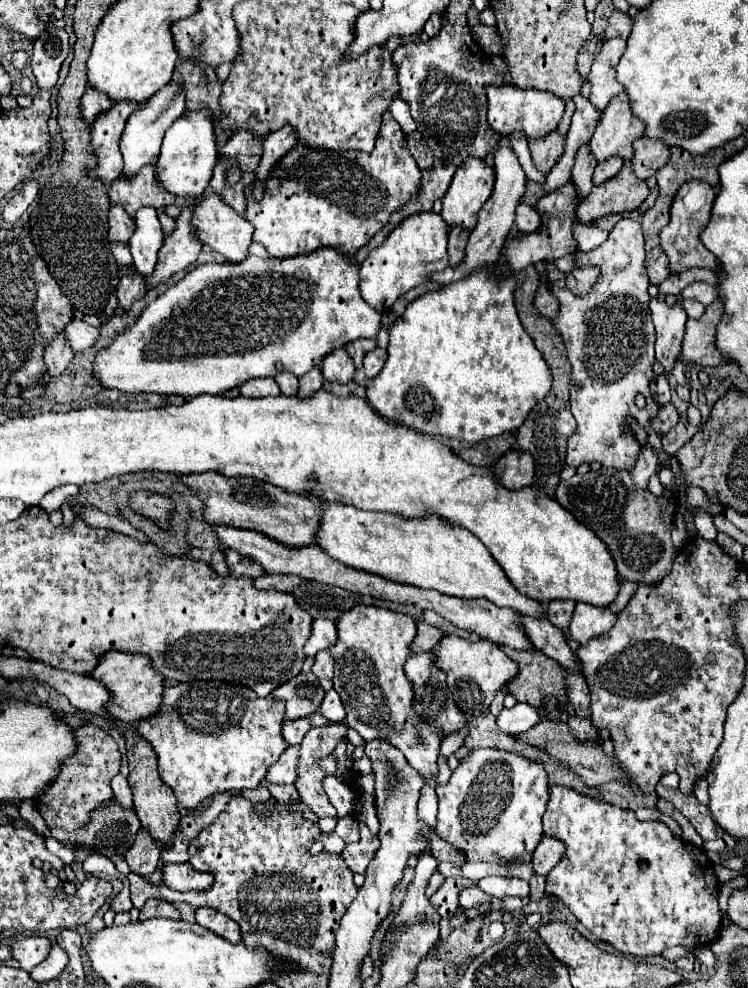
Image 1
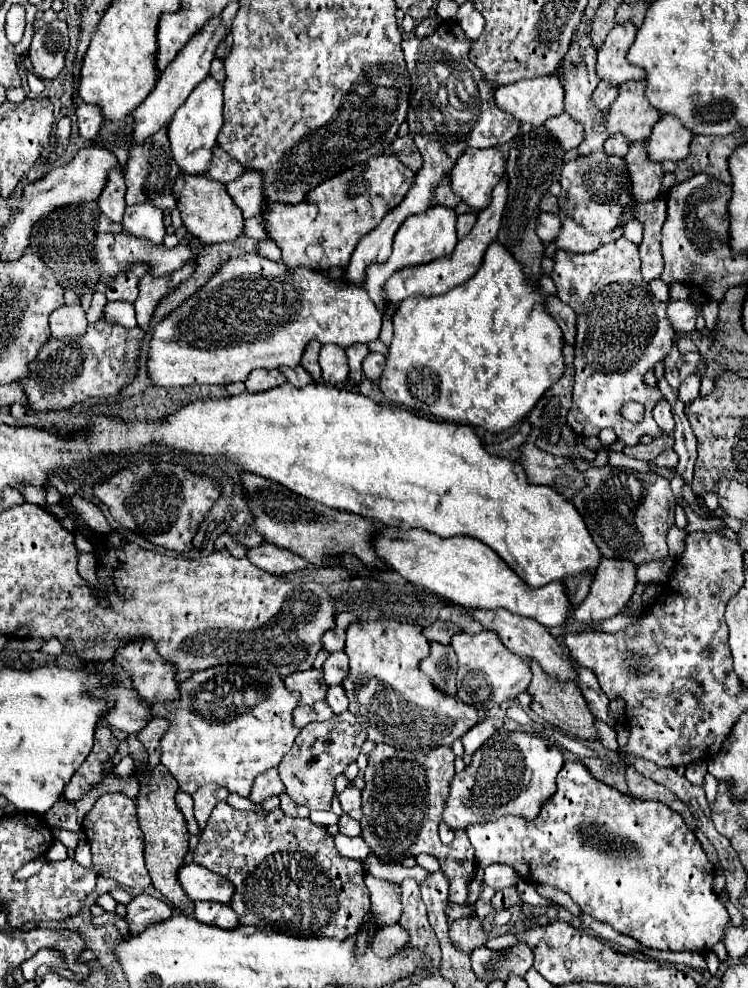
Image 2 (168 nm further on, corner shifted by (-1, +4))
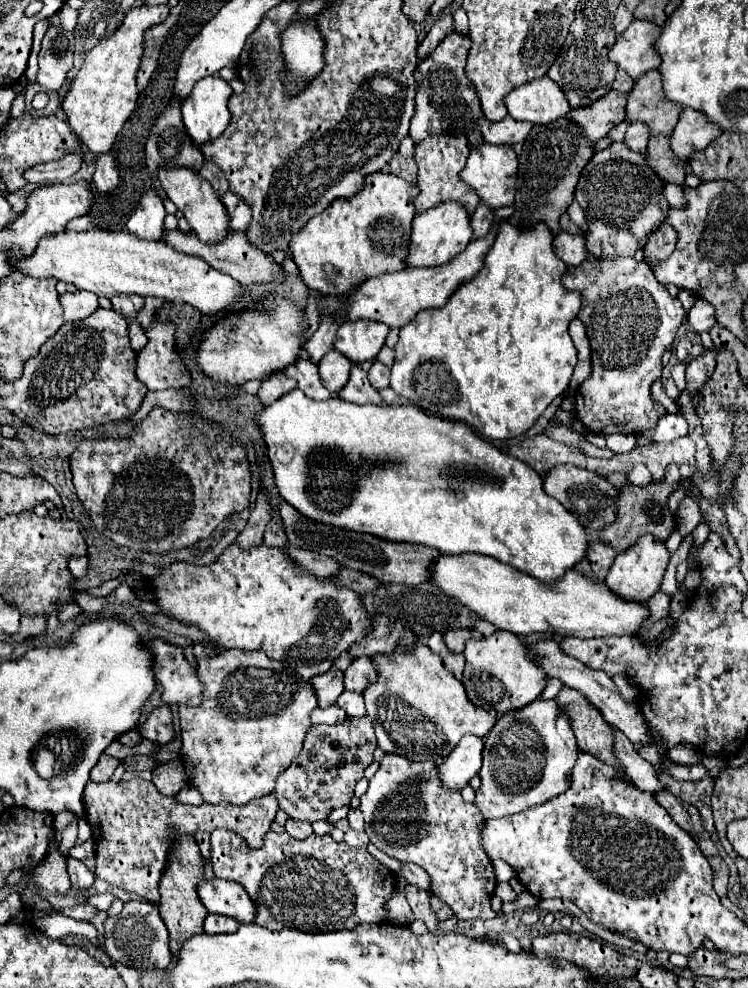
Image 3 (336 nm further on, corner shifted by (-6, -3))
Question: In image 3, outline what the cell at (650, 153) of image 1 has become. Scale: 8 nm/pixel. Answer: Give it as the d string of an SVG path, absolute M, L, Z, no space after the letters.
M685 108L671 134L671 148L679 158L689 160L695 150L707 148L707 144L717 136L721 136L719 124L711 124L711 120L701 112Z

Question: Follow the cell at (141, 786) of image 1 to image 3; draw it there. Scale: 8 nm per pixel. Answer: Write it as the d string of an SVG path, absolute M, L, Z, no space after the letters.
M179 836L179 840L175 840L175 844L169 852L169 864L167 864L167 870L159 884L159 892L161 892L159 912L161 912L161 918L169 930L169 936L171 936L169 948L171 948L173 958L179 956L179 948L183 948L183 944L191 936L205 934L203 920L207 916L207 910L203 908L203 904L197 896L199 882L203 882L203 856L199 852L199 846L193 836Z

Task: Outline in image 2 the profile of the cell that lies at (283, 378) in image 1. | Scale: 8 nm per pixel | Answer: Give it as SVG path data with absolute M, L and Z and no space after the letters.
M282 367L280 369L280 373L288 379L288 383L292 383L296 389L302 389L304 385L308 385L308 383L312 383L312 377L306 373L306 369L304 367L294 367L294 369L290 369L290 367Z

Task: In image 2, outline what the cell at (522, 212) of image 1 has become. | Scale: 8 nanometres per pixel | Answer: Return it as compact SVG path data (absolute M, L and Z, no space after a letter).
M540 213L536 221L536 233L544 243L552 243L560 231L560 219L554 213Z

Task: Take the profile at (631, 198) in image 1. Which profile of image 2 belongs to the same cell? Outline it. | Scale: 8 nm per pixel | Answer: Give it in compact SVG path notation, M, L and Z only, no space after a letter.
M636 141L630 143L628 155L624 157L628 175L630 175L630 189L632 189L632 199L636 203L646 203L652 201L660 195L660 185L662 185L662 167L658 163L652 163L646 155L646 143Z

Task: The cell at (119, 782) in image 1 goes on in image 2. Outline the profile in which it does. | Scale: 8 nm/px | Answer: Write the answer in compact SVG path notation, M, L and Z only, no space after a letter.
M126 755L116 767L114 767L114 773L118 773L118 777L130 777L130 773L134 771L134 761L130 755Z

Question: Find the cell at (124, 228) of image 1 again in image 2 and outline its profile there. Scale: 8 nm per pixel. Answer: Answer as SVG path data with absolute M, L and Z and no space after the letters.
M112 171L108 175L108 183L98 199L98 207L100 211L112 221L112 223L120 223L122 217L124 217L124 209L126 209L126 203L124 203L124 191L126 191L126 185L124 185L124 177L120 171Z

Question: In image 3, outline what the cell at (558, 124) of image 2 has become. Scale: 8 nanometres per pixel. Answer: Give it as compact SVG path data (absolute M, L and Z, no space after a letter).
M611 90L595 104L571 108L569 118L583 128L589 140L597 142L605 138L615 124L625 122L625 104L627 104L627 96L619 96L619 92Z

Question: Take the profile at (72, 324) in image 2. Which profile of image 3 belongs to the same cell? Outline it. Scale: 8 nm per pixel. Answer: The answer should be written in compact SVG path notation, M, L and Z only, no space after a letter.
M67 292L59 298L63 312L65 312L65 320L83 320L87 316L91 316L99 306L97 306L97 296L95 292Z

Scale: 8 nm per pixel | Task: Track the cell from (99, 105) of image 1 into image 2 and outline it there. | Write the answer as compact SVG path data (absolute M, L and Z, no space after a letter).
M84 101L78 103L76 109L76 117L78 117L78 131L84 139L96 139L104 117L102 117L102 109L98 109L96 105L86 105Z

